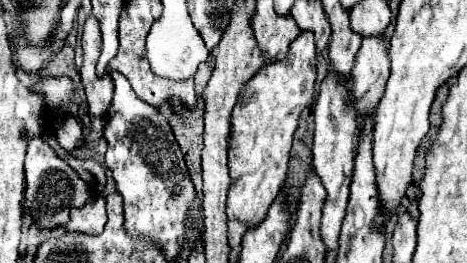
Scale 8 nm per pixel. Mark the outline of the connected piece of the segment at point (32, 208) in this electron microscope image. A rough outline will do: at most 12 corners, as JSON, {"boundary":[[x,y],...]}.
{"boundary":[[42,140],[26,154],[24,206],[40,228],[82,208],[90,186]]}

